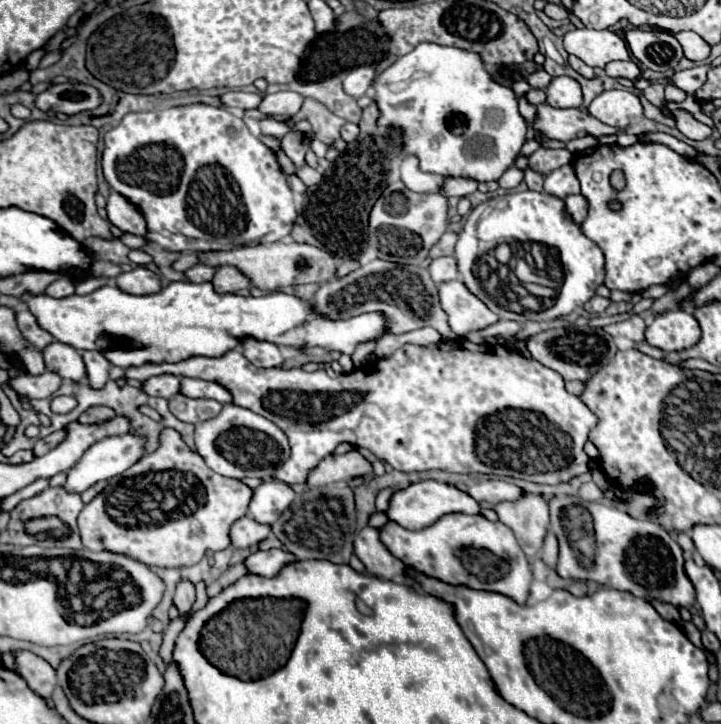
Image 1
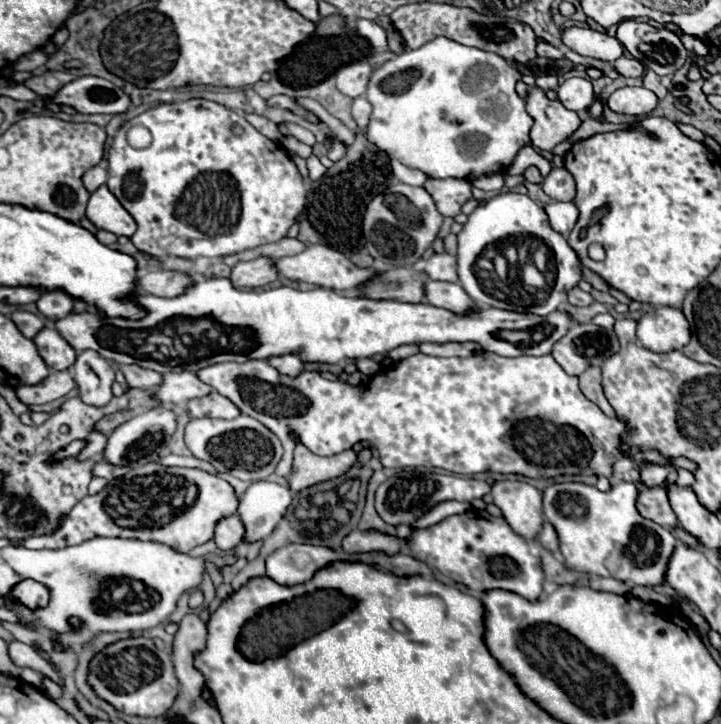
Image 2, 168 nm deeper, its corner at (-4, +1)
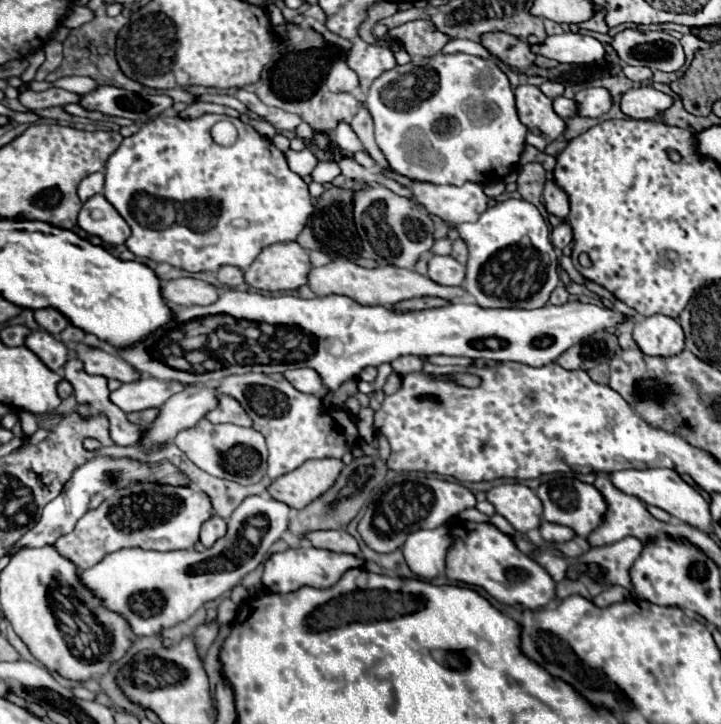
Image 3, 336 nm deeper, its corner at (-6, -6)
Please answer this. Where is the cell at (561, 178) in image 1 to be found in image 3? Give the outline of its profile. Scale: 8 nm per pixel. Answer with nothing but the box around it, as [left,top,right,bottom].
[543,181,569,219]

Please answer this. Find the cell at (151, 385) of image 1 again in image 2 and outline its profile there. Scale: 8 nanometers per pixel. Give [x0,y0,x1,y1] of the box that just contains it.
[119,366,163,390]

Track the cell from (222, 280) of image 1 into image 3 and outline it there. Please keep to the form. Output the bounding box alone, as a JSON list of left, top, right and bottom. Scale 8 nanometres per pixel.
[245,243,309,291]

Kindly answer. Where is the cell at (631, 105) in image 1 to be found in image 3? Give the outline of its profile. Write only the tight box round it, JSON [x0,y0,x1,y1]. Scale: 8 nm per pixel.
[621,85,673,119]

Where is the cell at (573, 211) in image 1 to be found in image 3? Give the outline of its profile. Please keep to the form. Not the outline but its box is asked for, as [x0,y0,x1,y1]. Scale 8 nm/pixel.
[551,223,573,249]

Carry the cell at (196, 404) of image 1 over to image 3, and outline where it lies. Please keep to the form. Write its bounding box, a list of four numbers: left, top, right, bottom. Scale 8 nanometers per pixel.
[205,395,251,427]

